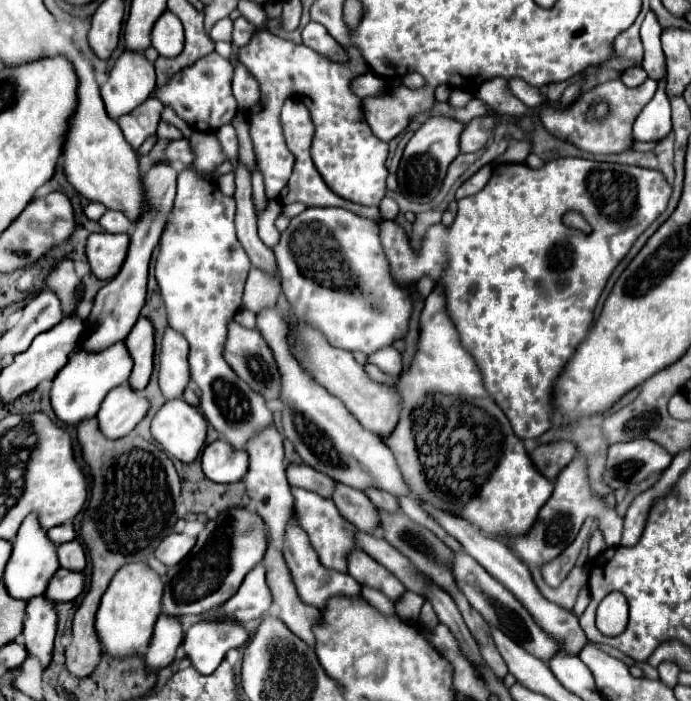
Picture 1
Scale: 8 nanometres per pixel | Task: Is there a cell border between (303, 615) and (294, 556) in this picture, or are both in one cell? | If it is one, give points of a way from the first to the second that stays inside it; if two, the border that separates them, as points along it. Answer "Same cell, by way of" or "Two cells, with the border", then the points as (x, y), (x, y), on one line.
Two cells, with the border (280, 546), (302, 601), (322, 611)

